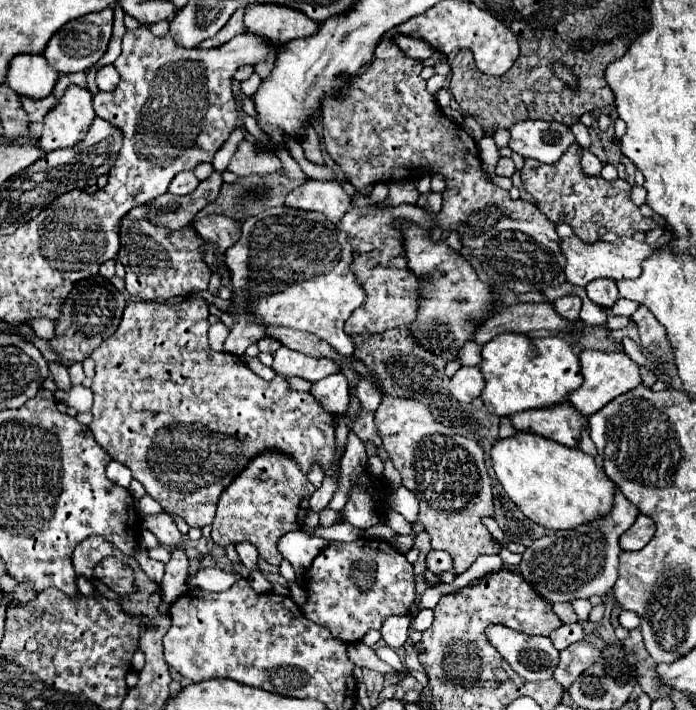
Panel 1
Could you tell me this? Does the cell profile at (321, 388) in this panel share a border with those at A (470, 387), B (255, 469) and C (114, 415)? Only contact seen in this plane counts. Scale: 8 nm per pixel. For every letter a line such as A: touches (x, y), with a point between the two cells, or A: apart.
A: apart
B: apart
C: touches (321, 404)

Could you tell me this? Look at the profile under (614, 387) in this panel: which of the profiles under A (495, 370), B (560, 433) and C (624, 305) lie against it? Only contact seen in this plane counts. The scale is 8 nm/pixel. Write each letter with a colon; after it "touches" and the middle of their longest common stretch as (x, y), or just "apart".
A: touches (581, 375)
B: touches (576, 409)
C: apart

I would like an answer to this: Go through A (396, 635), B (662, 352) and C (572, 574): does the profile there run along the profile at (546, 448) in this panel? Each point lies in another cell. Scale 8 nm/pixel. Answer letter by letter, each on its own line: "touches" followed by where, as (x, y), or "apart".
A: apart
B: apart
C: touches (590, 521)

